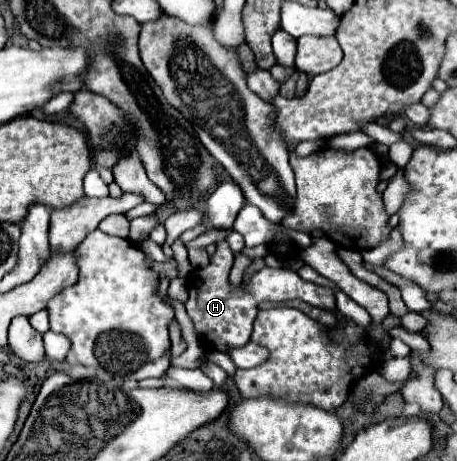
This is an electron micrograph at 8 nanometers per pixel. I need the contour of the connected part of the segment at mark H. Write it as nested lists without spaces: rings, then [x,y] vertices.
[[[222,240],[216,244],[216,252],[210,258],[210,264],[204,268],[196,268],[194,272],[188,274],[188,292],[190,298],[186,302],[186,312],[194,322],[194,328],[198,336],[202,336],[204,344],[208,340],[212,350],[226,350],[228,346],[244,346],[250,340],[252,332],[252,322],[258,312],[258,302],[268,300],[268,302],[284,302],[284,300],[304,300],[312,306],[334,310],[334,292],[324,286],[316,286],[312,282],[304,282],[294,270],[290,268],[270,268],[264,266],[260,272],[256,272],[246,286],[232,288],[228,284],[228,274],[234,262],[234,254],[228,248],[228,244]]]

